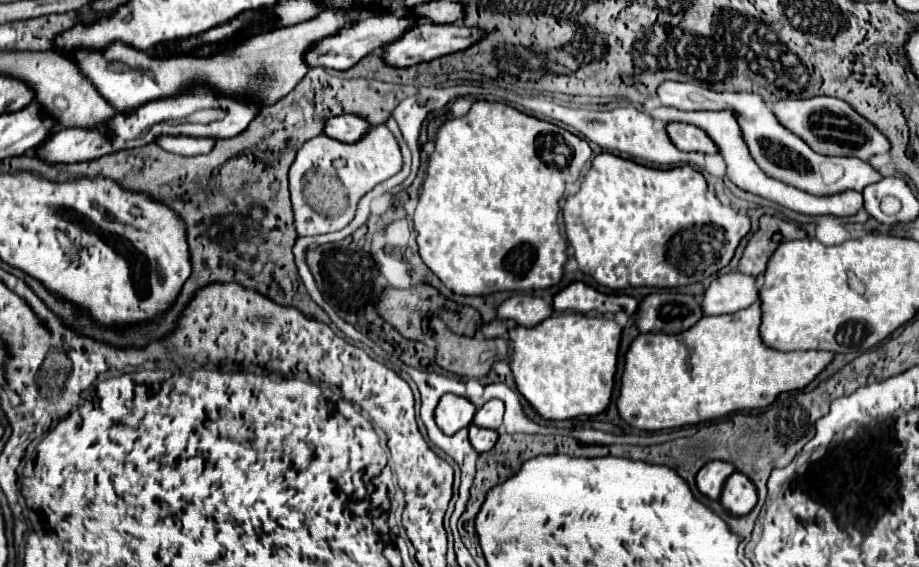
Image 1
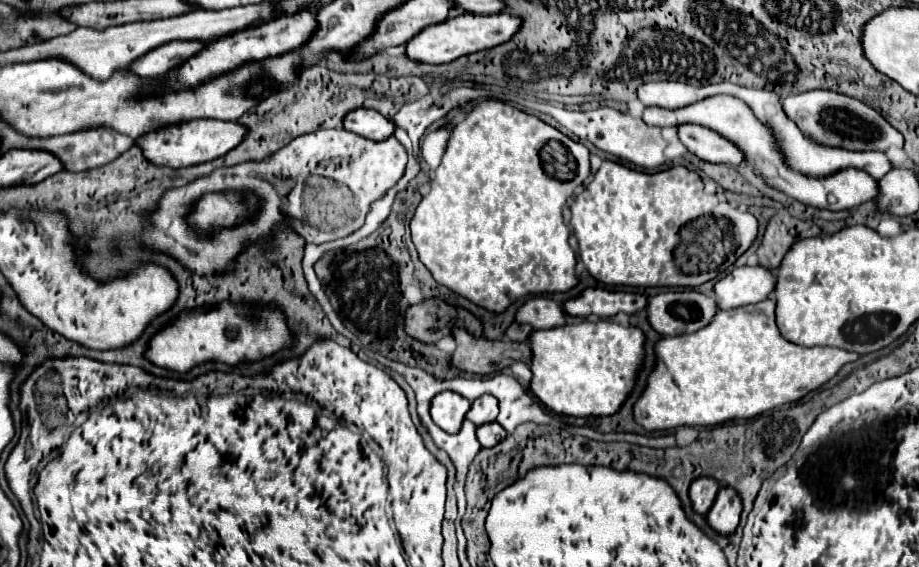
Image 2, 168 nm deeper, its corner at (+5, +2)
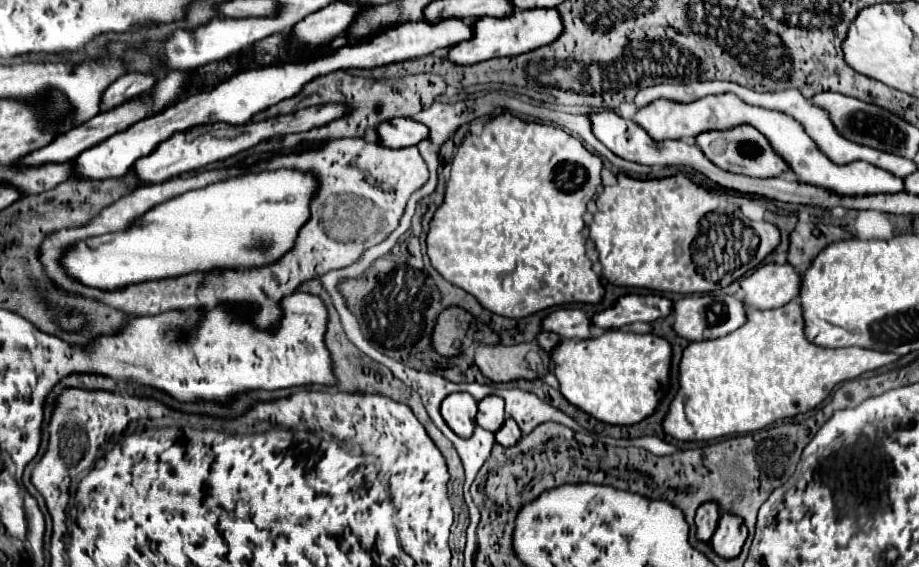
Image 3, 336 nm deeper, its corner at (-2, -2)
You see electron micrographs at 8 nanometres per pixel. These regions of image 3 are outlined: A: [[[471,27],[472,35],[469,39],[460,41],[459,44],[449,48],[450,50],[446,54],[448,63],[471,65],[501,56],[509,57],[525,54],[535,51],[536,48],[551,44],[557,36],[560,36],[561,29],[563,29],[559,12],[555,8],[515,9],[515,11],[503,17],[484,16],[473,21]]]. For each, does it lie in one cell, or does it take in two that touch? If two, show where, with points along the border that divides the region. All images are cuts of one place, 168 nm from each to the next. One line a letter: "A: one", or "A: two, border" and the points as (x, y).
A: one

